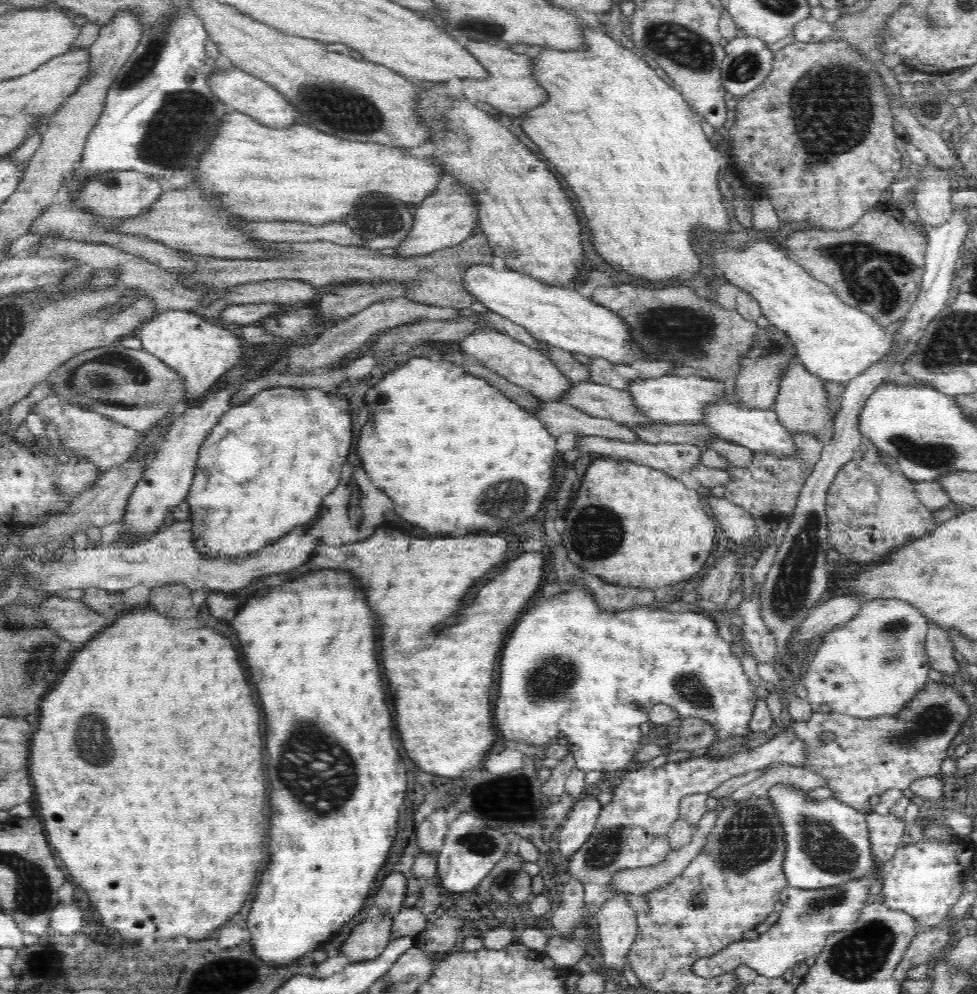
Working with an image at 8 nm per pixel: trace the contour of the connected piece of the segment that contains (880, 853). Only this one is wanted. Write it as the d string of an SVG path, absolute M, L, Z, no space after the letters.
M873 813L865 816L865 822L869 830L870 856L875 858L877 864L884 864L898 850L906 821L889 814L880 816Z

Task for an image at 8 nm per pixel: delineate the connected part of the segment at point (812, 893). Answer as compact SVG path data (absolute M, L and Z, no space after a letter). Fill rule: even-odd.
M866 875L864 878L853 879L852 882L828 886L825 888L800 889L786 886L780 893L783 909L779 919L755 940L735 942L720 950L711 957L698 959L692 970L702 978L714 978L720 974L734 970L740 964L746 964L756 970L758 975L776 978L788 972L790 968L811 956L817 957L824 948L829 934L850 928L860 916L860 911L866 904L868 889L877 878Z

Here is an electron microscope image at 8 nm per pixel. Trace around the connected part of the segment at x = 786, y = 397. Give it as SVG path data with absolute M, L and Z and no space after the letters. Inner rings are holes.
M795 359L786 366L778 388L778 397L775 399L773 409L780 422L783 422L783 425L789 431L811 434L811 436L816 436L820 432L822 438L830 439L834 436L835 426L833 412L831 411L831 398L835 395L835 392L825 389L822 377L808 372L808 369Z

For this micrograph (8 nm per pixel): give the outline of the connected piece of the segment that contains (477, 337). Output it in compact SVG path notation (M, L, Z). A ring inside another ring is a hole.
M490 328L476 330L470 336L459 341L459 346L465 354L472 356L510 382L525 388L539 400L546 402L562 401L563 397L574 389L574 383L563 371L558 370L554 363L537 349L532 349L524 343L512 339Z

